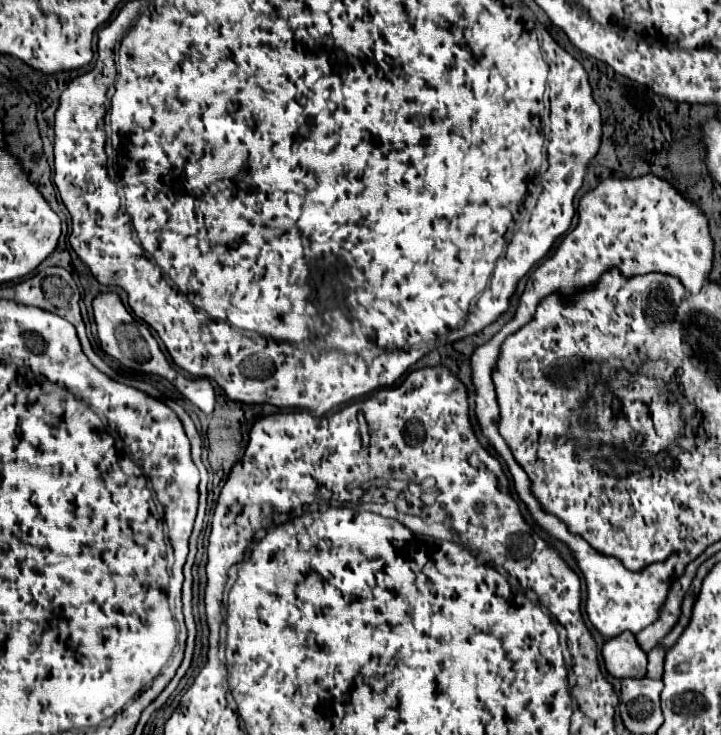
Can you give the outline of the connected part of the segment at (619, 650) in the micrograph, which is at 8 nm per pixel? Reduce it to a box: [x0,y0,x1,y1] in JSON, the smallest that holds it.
[602,632,648,678]

